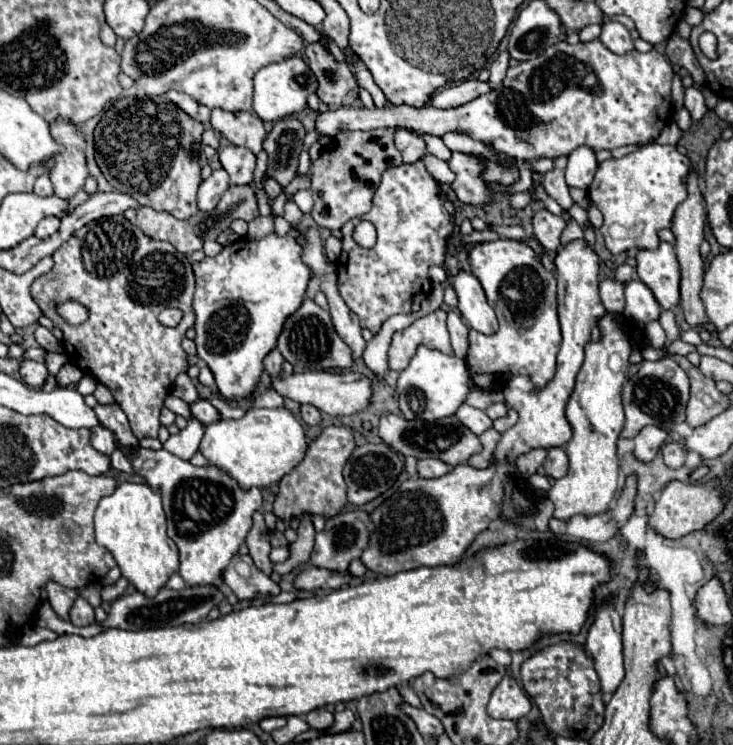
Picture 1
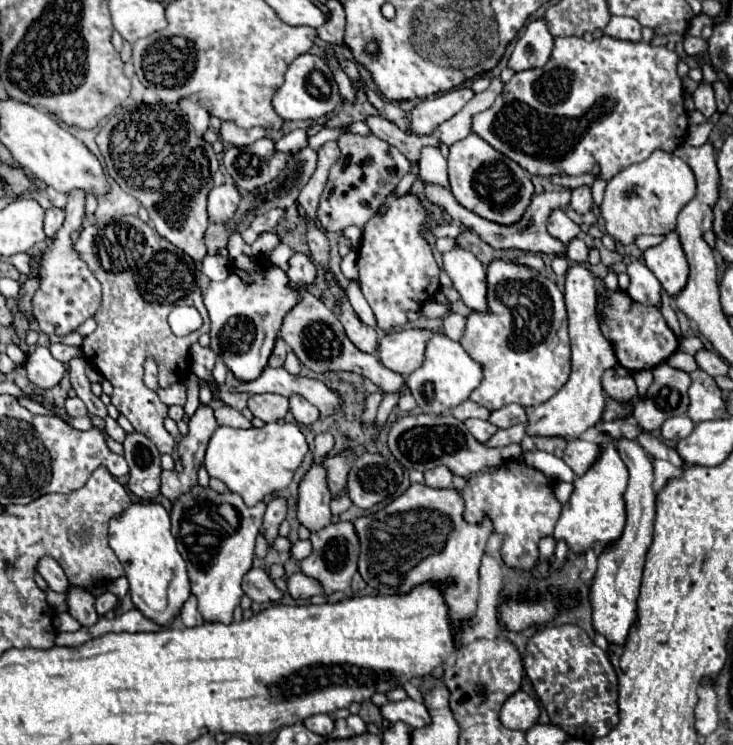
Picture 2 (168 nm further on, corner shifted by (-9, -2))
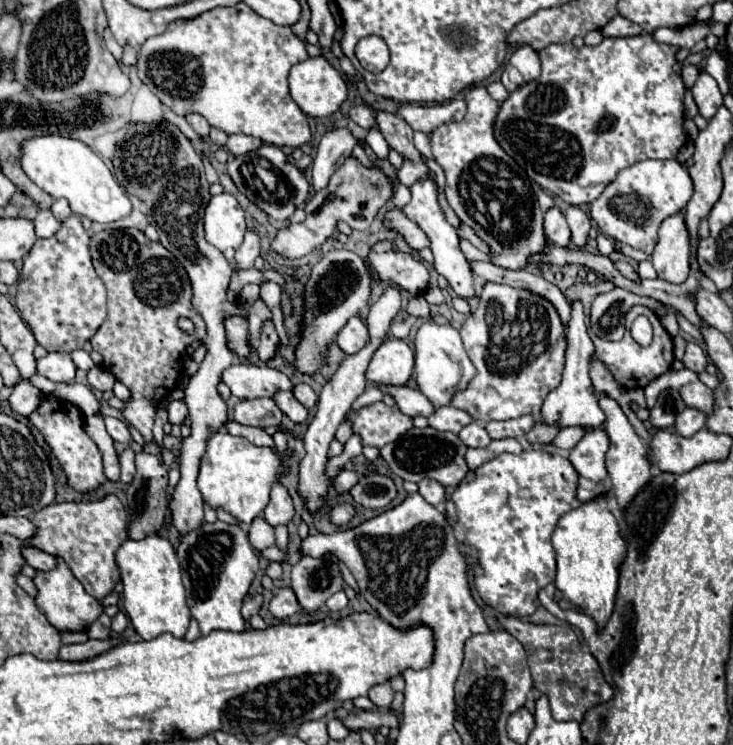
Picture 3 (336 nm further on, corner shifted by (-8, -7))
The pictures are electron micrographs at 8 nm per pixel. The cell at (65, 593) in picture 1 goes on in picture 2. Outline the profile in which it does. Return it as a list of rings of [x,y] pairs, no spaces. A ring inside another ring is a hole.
[[[44,556],[38,560],[38,572],[42,574],[42,578],[46,580],[46,584],[54,590],[54,592],[64,592],[68,588],[68,578],[62,570],[62,566],[50,558],[50,556]]]

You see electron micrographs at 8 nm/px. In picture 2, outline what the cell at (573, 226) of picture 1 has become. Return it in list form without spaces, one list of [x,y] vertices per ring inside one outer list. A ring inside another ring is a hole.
[[[574,238],[570,244],[568,244],[568,252],[566,252],[566,258],[570,258],[572,262],[578,262],[578,264],[584,264],[588,262],[588,248],[582,240]]]

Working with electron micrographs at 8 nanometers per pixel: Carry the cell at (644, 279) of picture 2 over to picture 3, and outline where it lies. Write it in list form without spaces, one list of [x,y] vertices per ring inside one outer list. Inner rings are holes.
[[[617,261],[617,263],[615,263],[615,267],[621,271],[621,275],[623,275],[623,277],[627,277],[627,279],[631,279],[631,281],[635,281],[635,283],[637,283],[637,281],[641,281],[639,273],[635,271],[635,267],[633,267],[633,265],[629,265],[627,261]]]

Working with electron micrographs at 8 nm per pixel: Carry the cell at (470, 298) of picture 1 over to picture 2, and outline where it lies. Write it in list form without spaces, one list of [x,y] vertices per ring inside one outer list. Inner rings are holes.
[[[456,244],[450,252],[442,254],[442,262],[464,304],[476,312],[488,312],[486,270],[480,260],[468,248]]]

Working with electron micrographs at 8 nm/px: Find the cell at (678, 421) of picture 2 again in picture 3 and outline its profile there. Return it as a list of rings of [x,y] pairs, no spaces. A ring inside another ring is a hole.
[[[685,409],[675,419],[675,433],[683,435],[683,437],[693,437],[699,429],[705,427],[705,421],[707,421],[707,417],[701,411]]]

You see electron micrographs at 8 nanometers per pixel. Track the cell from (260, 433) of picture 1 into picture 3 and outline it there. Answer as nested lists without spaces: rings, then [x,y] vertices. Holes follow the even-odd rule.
[[[219,431],[207,443],[207,451],[201,459],[197,485],[205,503],[209,503],[213,509],[223,507],[237,521],[249,525],[255,517],[263,513],[269,503],[269,491],[273,483],[279,481],[279,477],[285,473],[287,467],[283,463],[283,453],[271,447],[257,447],[245,437],[233,437],[225,431]]]

